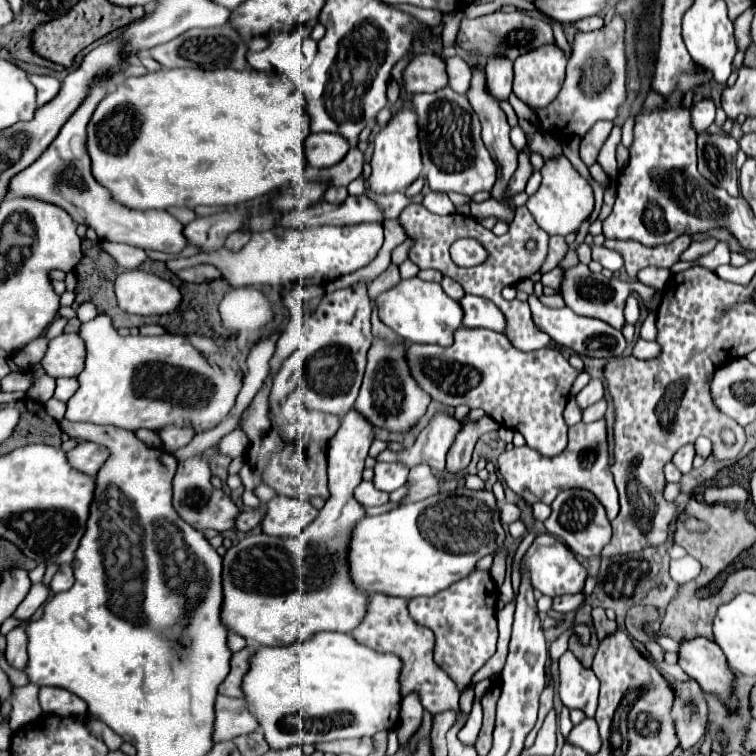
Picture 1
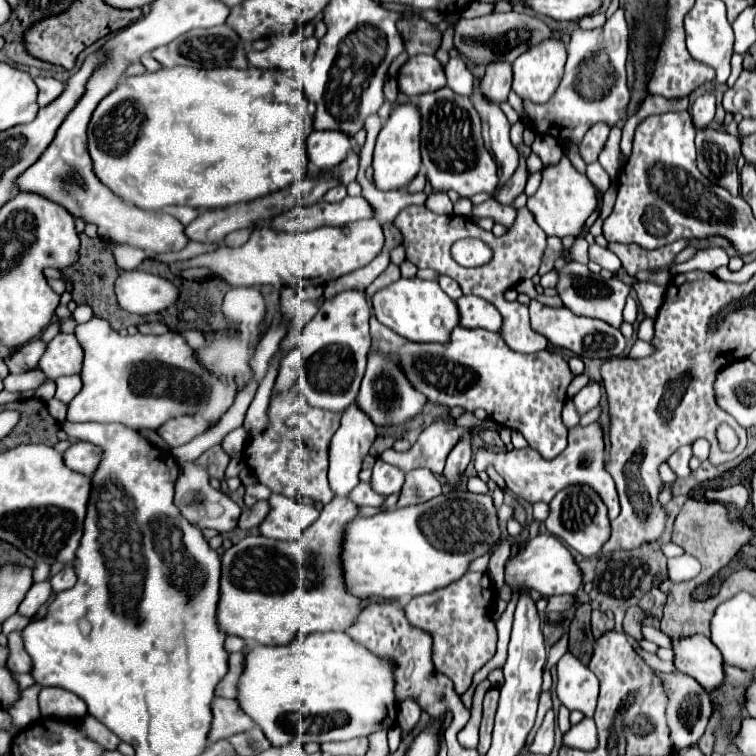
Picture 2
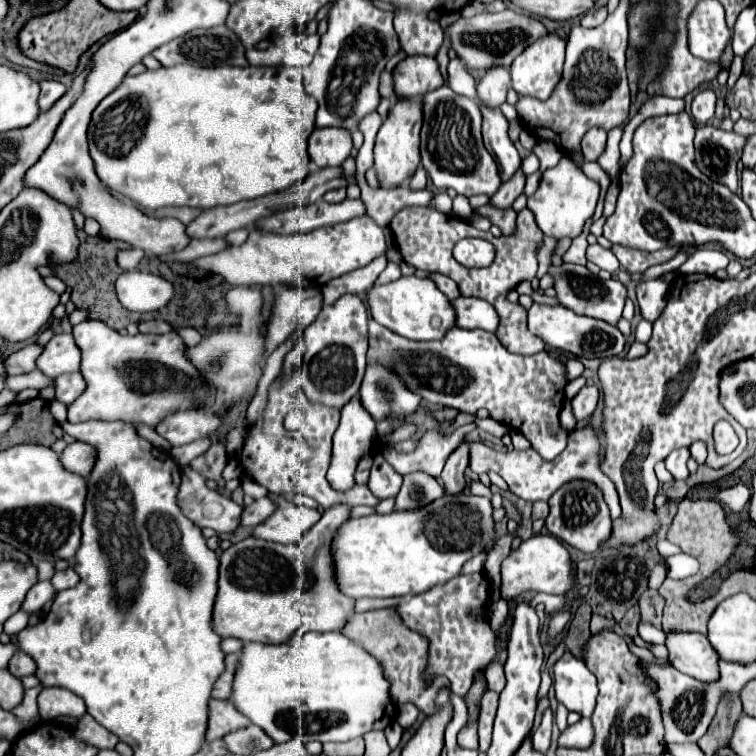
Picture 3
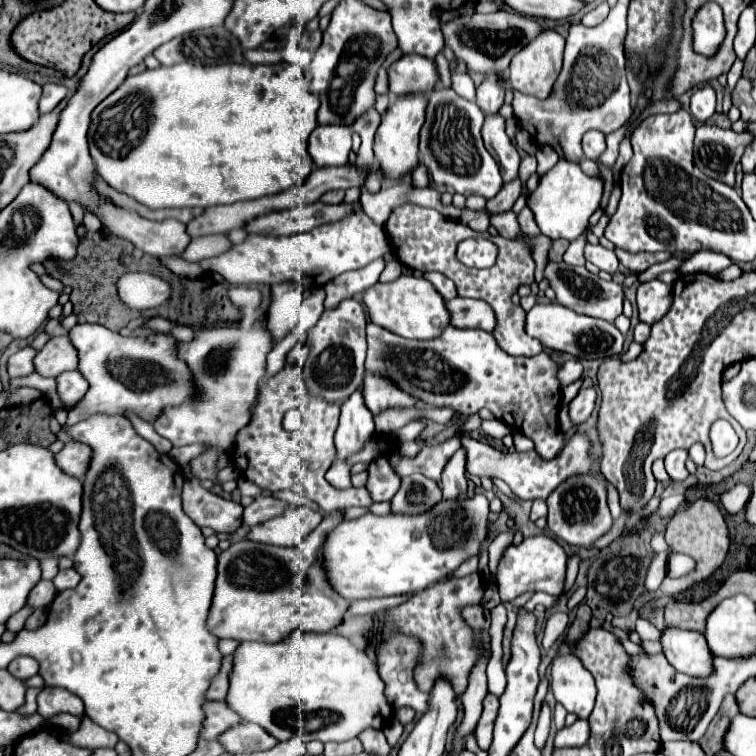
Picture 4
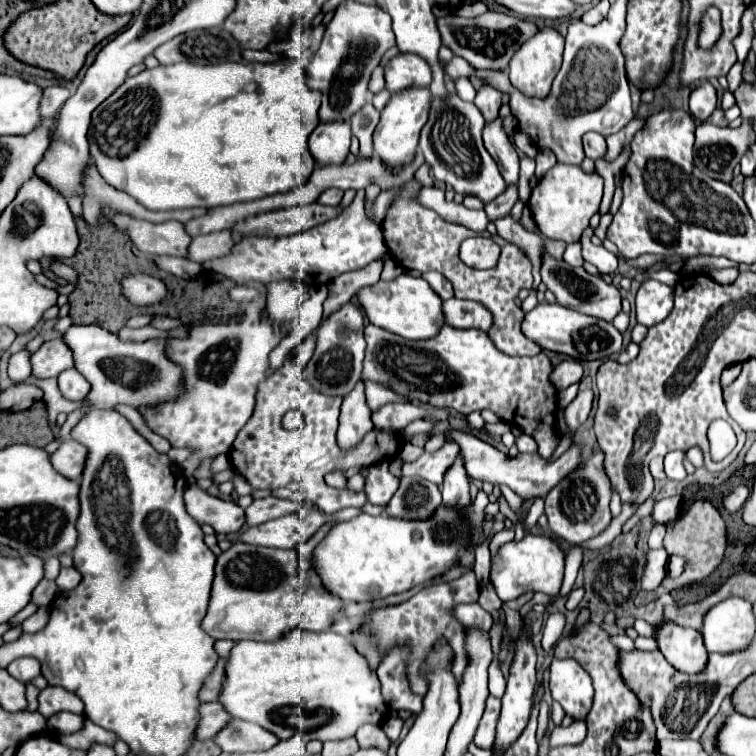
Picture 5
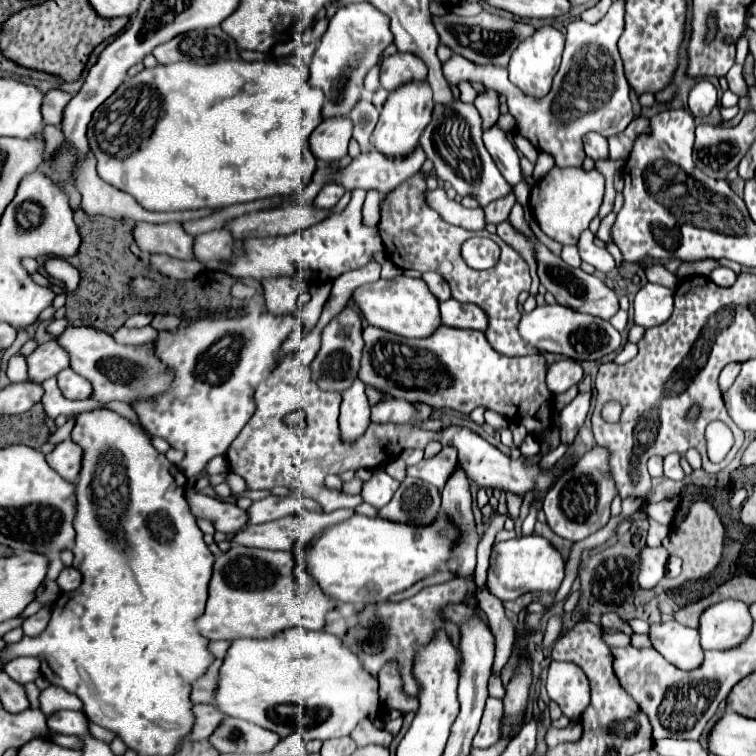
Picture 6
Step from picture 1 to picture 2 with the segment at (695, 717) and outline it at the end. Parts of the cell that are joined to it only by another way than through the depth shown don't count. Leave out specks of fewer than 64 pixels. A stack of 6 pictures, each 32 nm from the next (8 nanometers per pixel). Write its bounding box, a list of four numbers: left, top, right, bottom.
[658,672,712,748]

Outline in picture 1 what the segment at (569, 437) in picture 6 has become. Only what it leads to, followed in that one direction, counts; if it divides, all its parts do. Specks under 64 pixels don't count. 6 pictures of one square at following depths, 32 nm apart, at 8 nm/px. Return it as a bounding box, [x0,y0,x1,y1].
[576,378,606,408]

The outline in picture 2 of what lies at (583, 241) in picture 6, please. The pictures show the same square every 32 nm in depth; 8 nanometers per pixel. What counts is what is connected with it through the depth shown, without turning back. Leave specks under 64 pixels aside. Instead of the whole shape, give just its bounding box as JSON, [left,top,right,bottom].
[590,244,622,272]

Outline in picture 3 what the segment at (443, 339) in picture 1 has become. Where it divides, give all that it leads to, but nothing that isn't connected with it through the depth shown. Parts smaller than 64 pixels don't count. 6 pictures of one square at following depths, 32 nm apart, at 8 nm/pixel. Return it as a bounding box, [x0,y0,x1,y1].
[366,276,456,340]

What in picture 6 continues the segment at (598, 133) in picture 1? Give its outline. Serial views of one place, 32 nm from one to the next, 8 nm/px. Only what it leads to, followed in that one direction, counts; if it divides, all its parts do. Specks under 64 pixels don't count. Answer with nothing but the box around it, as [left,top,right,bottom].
[584,132,608,160]

